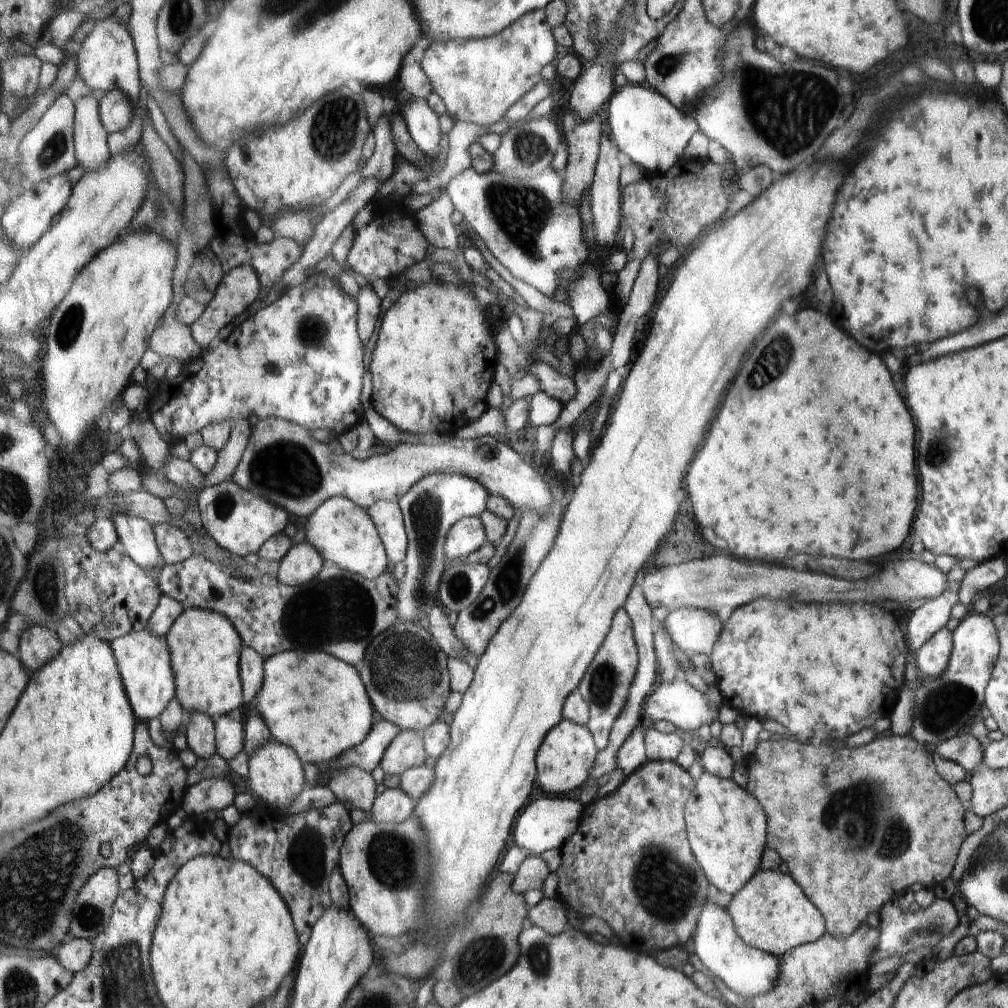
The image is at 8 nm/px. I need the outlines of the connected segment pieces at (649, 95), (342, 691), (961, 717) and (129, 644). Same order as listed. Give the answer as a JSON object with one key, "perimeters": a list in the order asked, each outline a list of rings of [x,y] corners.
{"perimeters":[[[[628,84],[617,89],[609,103],[608,126],[610,126],[612,140],[631,161],[642,167],[647,175],[662,175],[671,171],[682,159],[692,134],[699,130],[696,122],[686,110],[678,109],[668,98],[654,89],[650,89],[646,84]]],[[[290,650],[265,660],[264,683],[253,708],[254,712],[258,712],[264,718],[275,740],[281,741],[282,744],[290,744],[290,748],[301,758],[302,764],[317,765],[321,761],[322,764],[334,761],[369,738],[373,730],[375,711],[370,700],[371,698],[366,696],[366,688],[358,672],[352,666],[340,662],[338,658],[326,652]]],[[[968,611],[953,632],[953,650],[946,674],[934,678],[934,680],[920,679],[916,684],[916,700],[914,700],[916,706],[912,708],[912,726],[910,726],[908,735],[912,736],[918,744],[940,745],[942,742],[968,731],[984,706],[984,690],[988,686],[988,680],[992,676],[992,668],[994,668],[998,656],[999,639],[991,615]]],[[[144,628],[116,638],[111,645],[118,669],[122,672],[122,680],[126,680],[125,692],[130,692],[130,700],[134,700],[134,712],[138,712],[138,719],[148,722],[161,716],[176,698],[176,674],[173,672],[168,642]]]]}

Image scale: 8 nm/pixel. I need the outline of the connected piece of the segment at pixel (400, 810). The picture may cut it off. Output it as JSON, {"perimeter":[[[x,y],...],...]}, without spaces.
{"perimeter":[[[381,788],[371,811],[373,821],[400,823],[415,812],[416,802],[402,788]]]}

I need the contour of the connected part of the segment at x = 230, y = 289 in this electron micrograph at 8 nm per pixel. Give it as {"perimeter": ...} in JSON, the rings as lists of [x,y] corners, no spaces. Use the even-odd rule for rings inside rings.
{"perimeter":[[[250,264],[235,267],[233,271],[225,272],[225,277],[218,286],[213,300],[205,306],[205,313],[201,319],[189,327],[193,340],[201,347],[202,351],[210,346],[214,340],[216,341],[216,336],[220,334],[220,330],[226,324],[230,324],[238,314],[242,314],[256,300],[256,296],[260,292],[260,282],[257,270],[252,268]]]}

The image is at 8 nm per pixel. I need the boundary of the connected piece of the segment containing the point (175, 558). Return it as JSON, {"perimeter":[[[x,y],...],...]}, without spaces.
{"perimeter":[[[171,523],[156,524],[153,526],[156,534],[157,546],[161,550],[164,564],[182,563],[193,556],[193,546],[186,534]]]}

